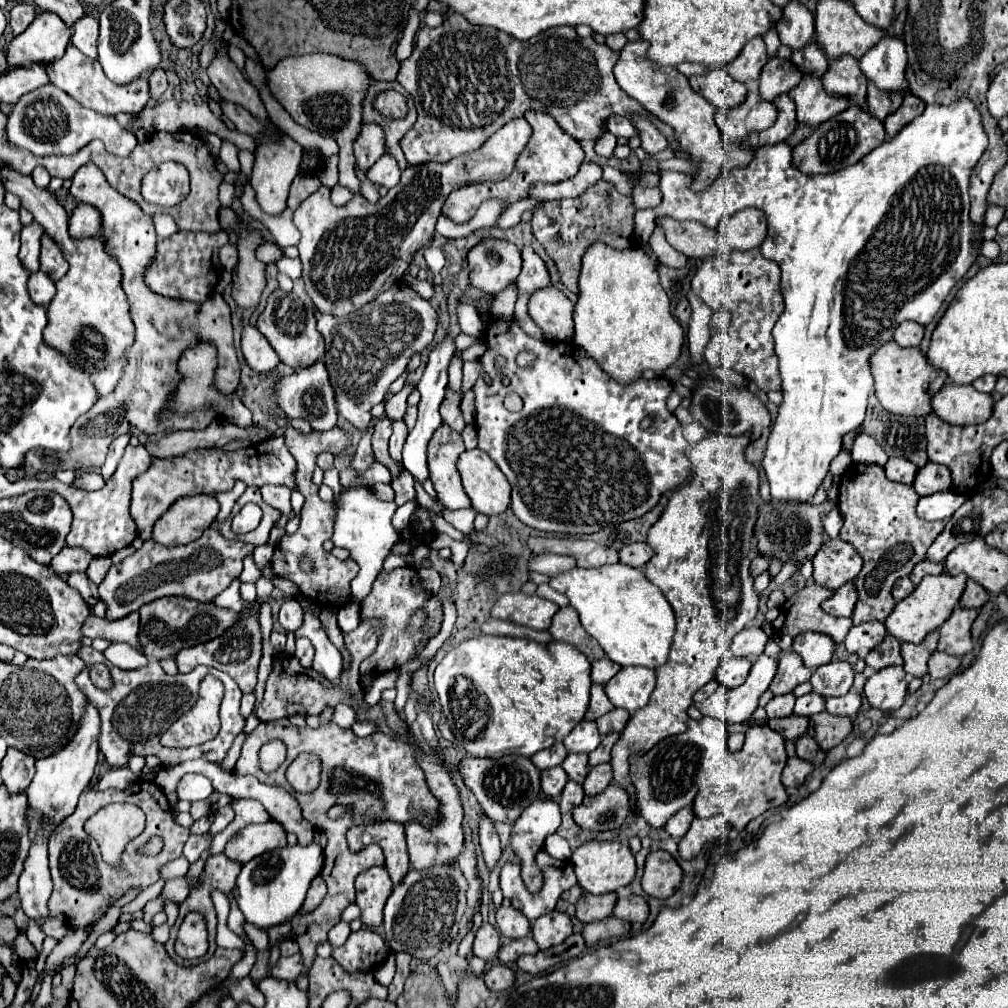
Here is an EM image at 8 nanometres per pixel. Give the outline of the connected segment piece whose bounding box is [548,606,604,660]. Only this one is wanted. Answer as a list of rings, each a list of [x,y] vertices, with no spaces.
[[[564,606],[556,612],[548,632],[554,636],[554,640],[576,646],[584,656],[588,656],[588,660],[604,658],[604,650],[596,644],[596,640],[590,634],[586,634],[572,606]]]

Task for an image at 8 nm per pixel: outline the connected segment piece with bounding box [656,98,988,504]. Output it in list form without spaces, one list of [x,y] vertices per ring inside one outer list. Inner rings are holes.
[[[960,98],[954,104],[942,106],[942,104],[928,104],[924,114],[914,118],[910,124],[906,124],[896,136],[884,140],[878,148],[874,148],[870,154],[866,154],[860,162],[840,168],[836,172],[830,174],[804,174],[798,172],[798,166],[794,166],[792,162],[792,148],[784,142],[778,144],[768,144],[768,146],[760,146],[758,148],[758,160],[754,160],[754,164],[750,164],[750,168],[746,170],[738,170],[738,172],[730,172],[720,176],[710,188],[706,188],[704,192],[692,192],[690,186],[690,178],[686,178],[686,174],[680,172],[660,172],[662,180],[660,180],[660,192],[662,192],[662,202],[656,208],[658,216],[670,216],[674,220],[696,220],[708,228],[718,226],[718,222],[722,218],[730,216],[730,210],[742,210],[742,208],[760,208],[766,212],[768,218],[768,236],[762,242],[760,250],[762,256],[768,260],[774,260],[780,270],[782,270],[782,278],[780,278],[780,290],[784,296],[784,312],[780,314],[776,326],[774,326],[774,340],[776,340],[776,354],[780,358],[780,374],[782,374],[782,394],[784,394],[784,402],[780,406],[778,418],[774,420],[770,438],[768,438],[768,446],[766,446],[766,454],[762,460],[762,466],[766,470],[768,482],[770,482],[770,492],[772,498],[778,502],[810,502],[816,494],[816,490],[820,488],[822,480],[828,474],[828,466],[830,462],[836,458],[836,454],[842,448],[842,436],[846,432],[852,432],[856,428],[862,426],[864,422],[864,412],[866,412],[866,398],[872,390],[872,376],[870,376],[870,366],[868,366],[868,356],[872,356],[874,348],[878,348],[884,342],[892,340],[892,332],[894,328],[904,322],[904,320],[912,320],[918,324],[928,324],[934,314],[938,312],[938,308],[942,306],[942,302],[946,300],[948,292],[956,286],[958,280],[962,280],[962,276],[968,272],[968,268],[972,266],[972,262],[976,260],[976,256],[980,254],[980,232],[974,226],[974,222],[970,220],[970,196],[968,196],[968,178],[974,164],[980,160],[982,152],[986,150],[986,132],[982,128],[980,122],[980,112],[976,110],[974,102],[970,102],[968,98]]]

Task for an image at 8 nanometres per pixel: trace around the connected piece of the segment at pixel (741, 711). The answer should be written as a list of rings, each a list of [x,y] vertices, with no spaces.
[[[766,654],[752,664],[746,682],[726,692],[726,722],[746,722],[758,708],[758,698],[768,690],[778,662]]]

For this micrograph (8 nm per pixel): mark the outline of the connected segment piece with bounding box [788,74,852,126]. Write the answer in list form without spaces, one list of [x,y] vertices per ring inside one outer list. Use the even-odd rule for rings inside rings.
[[[810,74],[802,76],[802,82],[792,88],[790,98],[796,102],[798,122],[816,126],[820,122],[826,122],[828,118],[836,116],[838,112],[846,110],[852,102],[846,96],[836,96],[824,90],[822,80]]]

